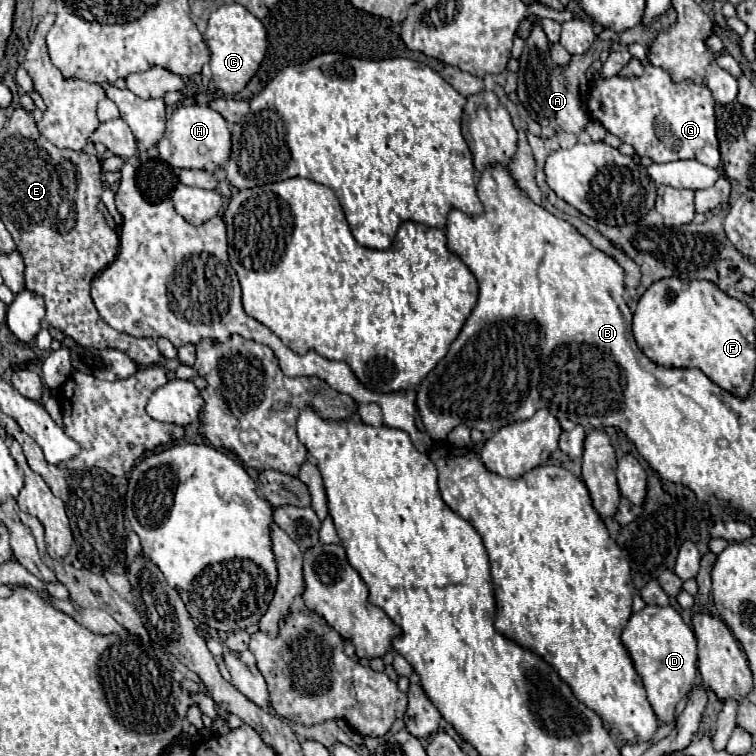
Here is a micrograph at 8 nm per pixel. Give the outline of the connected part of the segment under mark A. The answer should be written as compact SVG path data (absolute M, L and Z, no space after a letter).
M667 9L665 15L661 17L655 17L655 21L651 21L651 25L635 25L633 29L629 31L623 31L623 33L615 33L611 29L605 29L597 39L595 39L588 52L583 55L573 55L572 60L568 67L561 67L557 63L553 63L551 55L549 55L549 41L547 41L547 35L543 33L541 25L539 23L533 23L533 31L525 43L525 49L523 49L523 55L519 57L519 81L517 81L517 95L519 95L519 101L523 99L523 105L525 109L529 111L529 115L539 123L539 125L545 125L549 129L553 129L555 133L559 131L565 131L565 133L573 133L573 135L579 135L585 131L587 123L589 123L589 115L587 115L587 109L583 105L585 97L587 97L587 91L589 91L589 79L587 79L587 69L591 67L593 61L600 57L601 51L609 49L613 43L621 43L627 45L627 43L633 43L633 41L639 41L641 45L647 47L647 39L653 39L657 35L657 31L663 31L667 29L673 21L675 21L677 13L675 9Z

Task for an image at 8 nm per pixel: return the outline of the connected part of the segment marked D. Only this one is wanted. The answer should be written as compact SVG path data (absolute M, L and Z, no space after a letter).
M647 605L639 613L631 615L629 623L623 629L621 641L623 641L625 649L629 651L629 657L633 661L637 675L643 679L647 699L649 699L659 723L661 725L675 725L675 705L679 703L679 699L687 691L691 691L691 687L695 685L695 677L697 677L697 639L695 639L691 627L687 627L683 623L681 615L673 607L657 607L657 605L651 607L651 605Z

